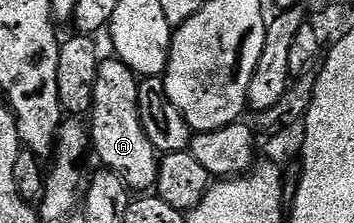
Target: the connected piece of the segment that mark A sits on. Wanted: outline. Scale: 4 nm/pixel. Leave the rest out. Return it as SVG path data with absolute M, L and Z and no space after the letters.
M116 57L103 58L98 64L96 73L96 89L94 90L94 127L92 123L92 151L98 154L98 159L107 171L117 173L126 186L134 193L146 193L155 186L158 181L159 152L155 151L152 141L148 141L148 133L144 133L144 125L140 121L140 109L138 108L138 84L139 76L134 74L128 65L124 65Z

